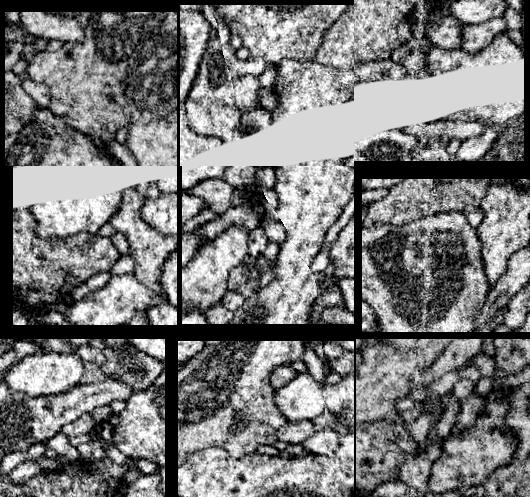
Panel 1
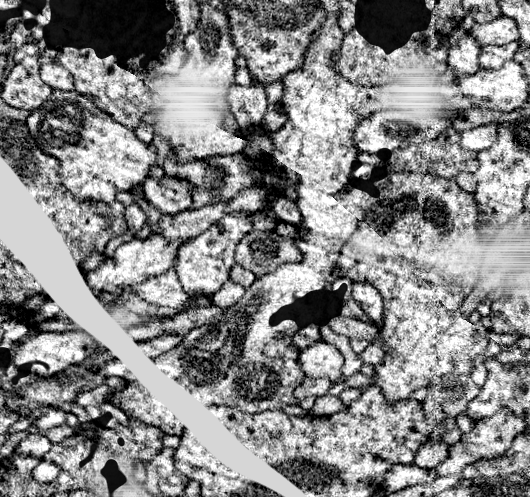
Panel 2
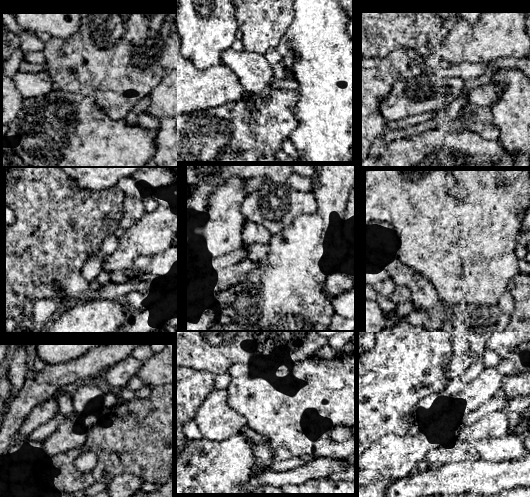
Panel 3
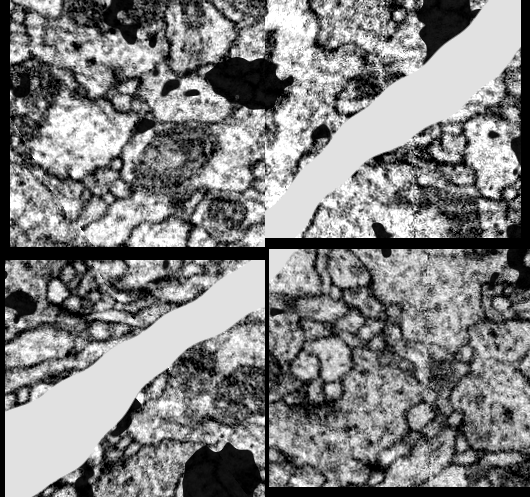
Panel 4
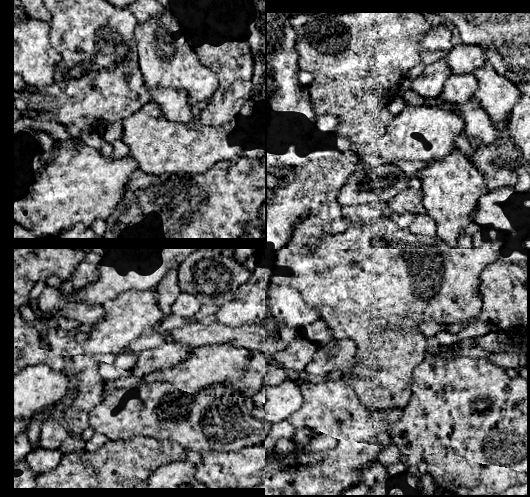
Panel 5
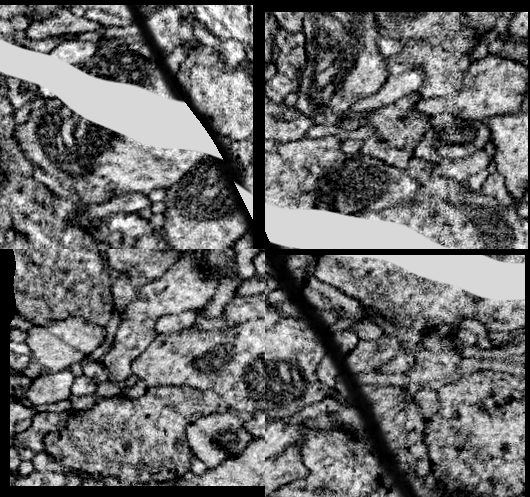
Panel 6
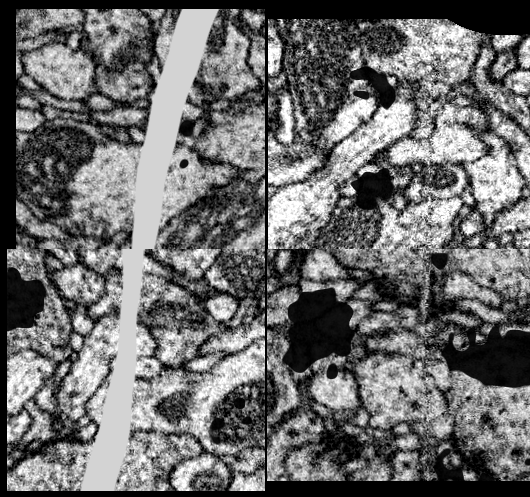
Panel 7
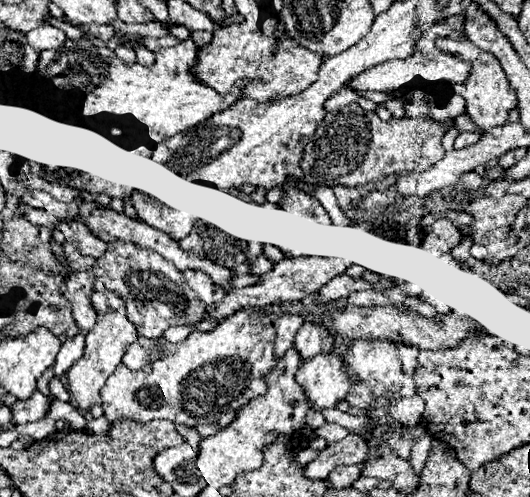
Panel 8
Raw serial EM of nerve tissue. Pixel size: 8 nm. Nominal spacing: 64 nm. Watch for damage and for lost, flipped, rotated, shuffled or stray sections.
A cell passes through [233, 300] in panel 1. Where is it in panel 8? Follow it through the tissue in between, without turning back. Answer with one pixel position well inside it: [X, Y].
[198, 281]

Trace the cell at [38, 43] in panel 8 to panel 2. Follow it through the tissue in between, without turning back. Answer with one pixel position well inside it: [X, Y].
[55, 76]

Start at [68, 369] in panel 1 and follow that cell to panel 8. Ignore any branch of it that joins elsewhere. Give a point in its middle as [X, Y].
[18, 363]

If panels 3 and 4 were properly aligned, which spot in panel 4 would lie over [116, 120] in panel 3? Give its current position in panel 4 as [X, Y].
[86, 103]

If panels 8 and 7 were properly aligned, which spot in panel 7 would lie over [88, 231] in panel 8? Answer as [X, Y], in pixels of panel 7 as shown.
[91, 265]

